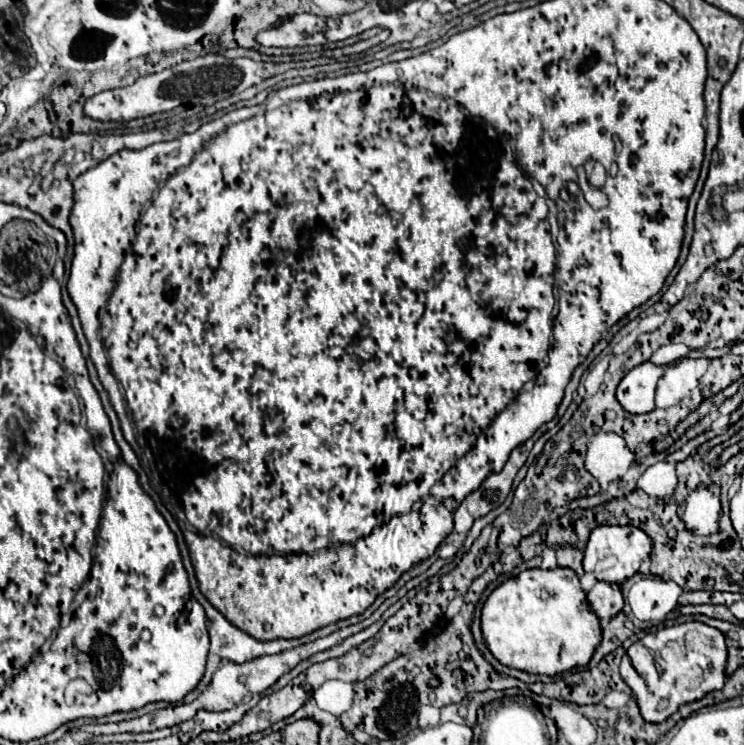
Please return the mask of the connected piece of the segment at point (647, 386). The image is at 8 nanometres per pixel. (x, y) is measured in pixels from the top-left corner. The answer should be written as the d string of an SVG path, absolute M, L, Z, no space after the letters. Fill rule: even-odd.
M644 361L634 367L618 385L616 397L628 413L650 413L654 409L654 391L658 379L664 375L662 365Z

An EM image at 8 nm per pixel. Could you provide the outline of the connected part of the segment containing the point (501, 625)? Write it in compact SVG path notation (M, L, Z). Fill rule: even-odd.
M526 569L518 577L504 581L492 591L482 609L482 633L492 655L508 667L534 675L560 675L574 667L584 667L602 641L602 629L596 613L590 609L586 591L572 569Z

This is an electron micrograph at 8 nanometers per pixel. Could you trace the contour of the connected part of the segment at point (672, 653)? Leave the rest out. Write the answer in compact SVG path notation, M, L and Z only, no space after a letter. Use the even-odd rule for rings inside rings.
M690 621L644 635L626 651L620 663L620 675L632 689L644 721L662 723L682 705L722 689L726 683L726 659L726 637L706 623ZM636 667L642 671L636 671Z

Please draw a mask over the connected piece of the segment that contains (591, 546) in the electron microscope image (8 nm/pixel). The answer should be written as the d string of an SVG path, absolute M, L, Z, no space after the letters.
M600 525L590 533L588 545L584 549L584 571L592 573L598 581L620 585L634 573L638 573L642 561L650 557L652 541L638 527L608 527Z

